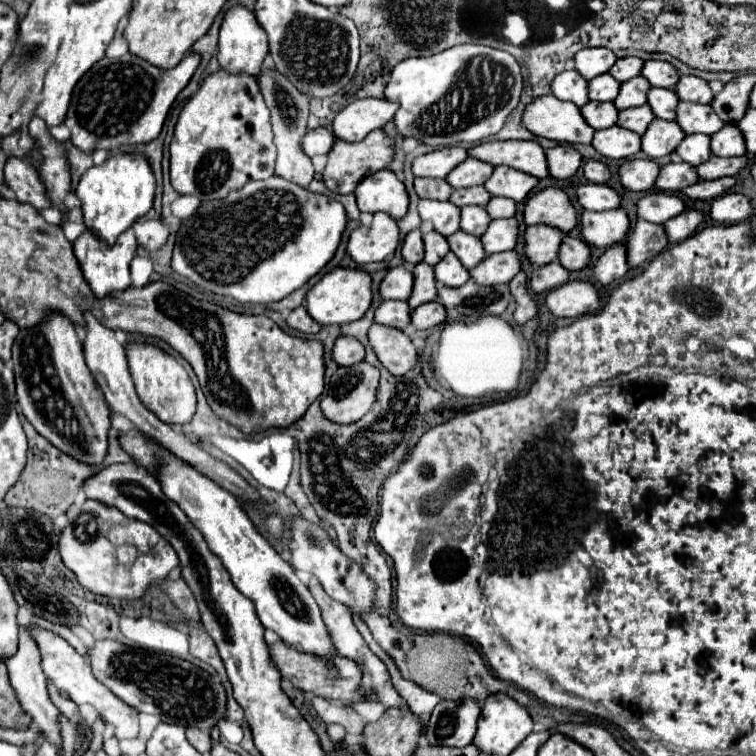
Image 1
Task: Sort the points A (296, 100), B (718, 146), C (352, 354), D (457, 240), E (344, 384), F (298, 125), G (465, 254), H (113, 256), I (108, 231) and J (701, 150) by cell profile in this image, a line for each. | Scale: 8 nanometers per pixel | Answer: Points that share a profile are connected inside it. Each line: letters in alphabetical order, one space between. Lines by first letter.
A F
B
C
D G
E
H
I
J

